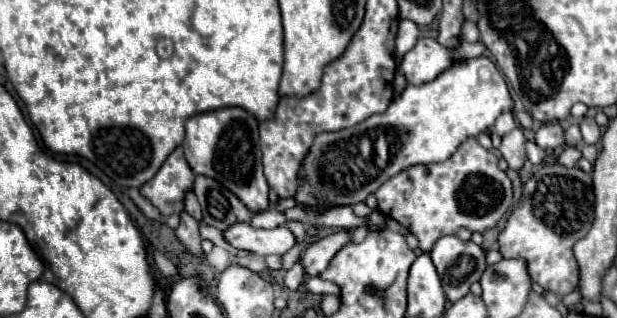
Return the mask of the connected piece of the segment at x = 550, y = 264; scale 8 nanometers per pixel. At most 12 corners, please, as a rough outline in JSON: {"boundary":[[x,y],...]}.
{"boundary":[[545,164],[499,234],[557,296],[579,284],[591,230],[587,172]]}

